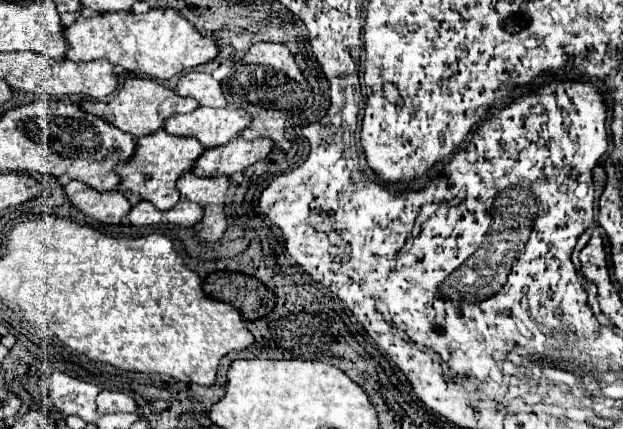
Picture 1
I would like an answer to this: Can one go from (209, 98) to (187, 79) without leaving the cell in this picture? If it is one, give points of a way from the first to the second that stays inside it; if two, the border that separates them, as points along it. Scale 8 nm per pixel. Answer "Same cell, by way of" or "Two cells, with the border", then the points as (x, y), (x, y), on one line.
Same cell, by way of (195, 90)

